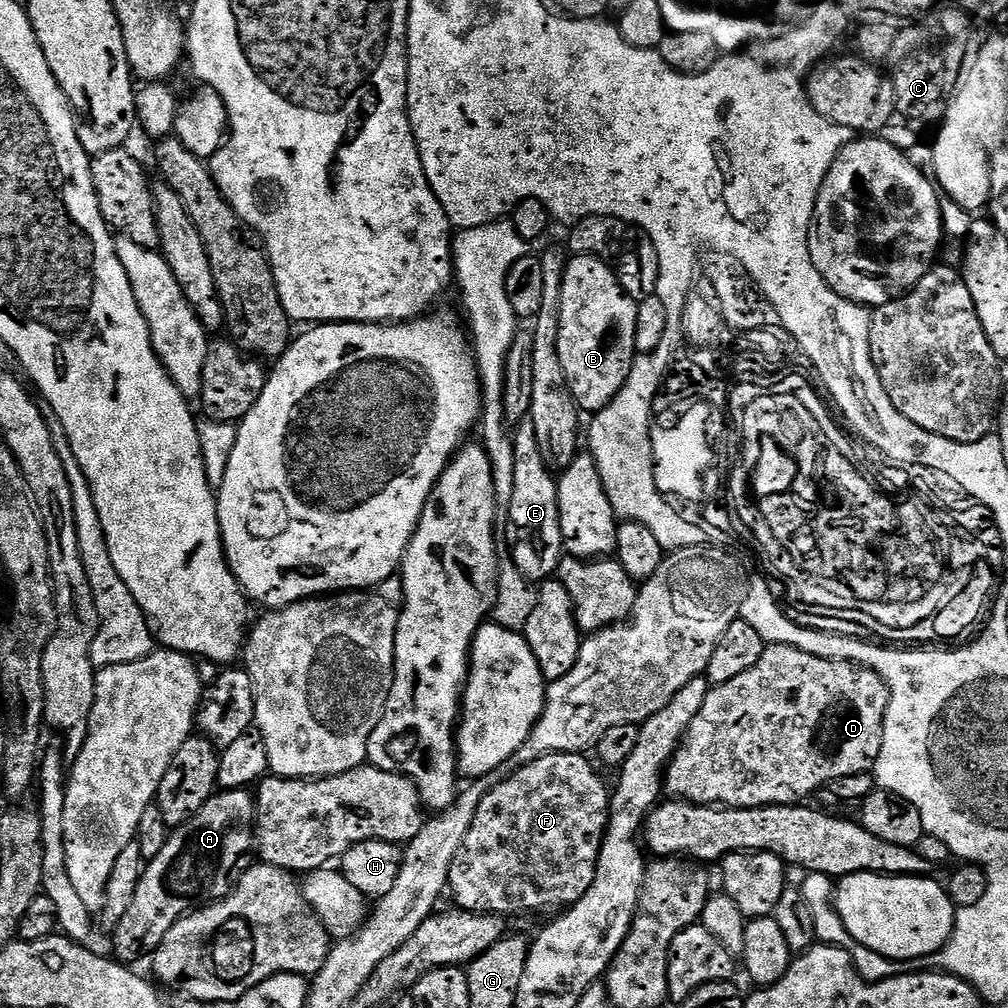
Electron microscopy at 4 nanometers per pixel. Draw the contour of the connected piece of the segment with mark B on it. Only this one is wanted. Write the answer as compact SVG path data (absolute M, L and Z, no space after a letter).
M577 256L567 261L564 281L560 287L560 321L558 322L558 362L566 381L566 391L581 413L600 412L622 390L622 382L638 359L636 352L636 319L640 312L637 301L625 294L621 281L596 256Z

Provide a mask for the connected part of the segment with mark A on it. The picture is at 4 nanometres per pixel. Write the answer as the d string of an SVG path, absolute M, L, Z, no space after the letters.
M242 788L220 790L212 795L186 822L169 835L158 858L147 861L134 902L126 910L126 918L111 933L115 959L135 965L135 960L156 951L166 938L170 926L197 908L226 898L232 893L240 875L250 867L248 855L254 852L256 802L251 791Z

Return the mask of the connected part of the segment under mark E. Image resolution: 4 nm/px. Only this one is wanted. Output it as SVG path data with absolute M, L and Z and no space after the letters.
M525 422L515 429L514 443L514 490L506 515L509 524L508 544L512 547L511 567L529 582L543 582L557 575L560 561L566 552L556 497L558 480L550 471L548 461L542 458L536 429L531 423Z

